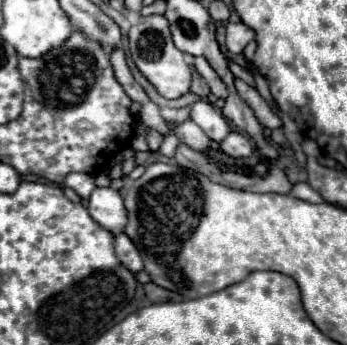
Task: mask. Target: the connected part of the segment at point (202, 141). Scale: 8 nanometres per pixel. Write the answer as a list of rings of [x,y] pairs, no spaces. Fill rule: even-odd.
[[[185,120],[185,122],[177,124],[173,128],[173,132],[181,142],[185,142],[187,146],[193,146],[193,150],[207,150],[207,146],[209,146],[209,138],[193,120]]]

